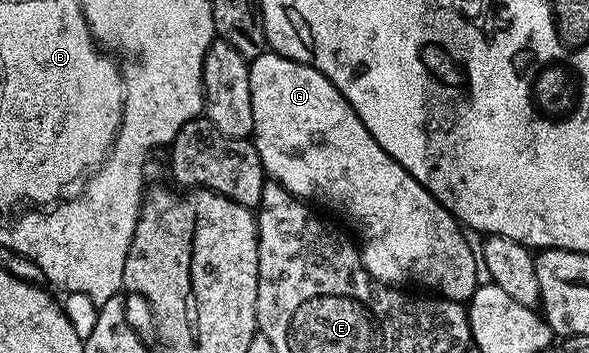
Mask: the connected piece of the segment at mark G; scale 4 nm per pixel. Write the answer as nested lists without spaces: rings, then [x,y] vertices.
[[[269,49],[260,57],[249,60],[249,65],[250,88],[252,89],[252,121],[254,122],[252,142],[254,148],[260,153],[260,161],[263,169],[266,170],[267,176],[284,189],[288,189],[288,193],[292,193],[297,199],[309,201],[314,205],[323,203],[324,206],[331,207],[332,210],[346,215],[347,221],[354,226],[355,233],[353,232],[353,234],[360,244],[360,254],[364,269],[377,283],[387,285],[419,283],[422,287],[434,287],[433,294],[435,296],[451,299],[460,304],[465,304],[469,301],[474,295],[475,289],[480,286],[476,277],[476,261],[479,256],[474,255],[472,249],[468,249],[468,241],[463,228],[449,211],[446,211],[434,200],[432,193],[428,193],[428,189],[424,189],[424,185],[417,183],[395,159],[388,157],[388,153],[384,153],[384,149],[380,149],[376,137],[372,137],[372,133],[368,133],[364,121],[360,121],[360,117],[352,109],[352,105],[338,92],[336,85],[332,85],[332,81],[328,81],[328,77],[324,77],[324,73],[320,73],[315,67],[297,63],[288,57],[277,55]]]

